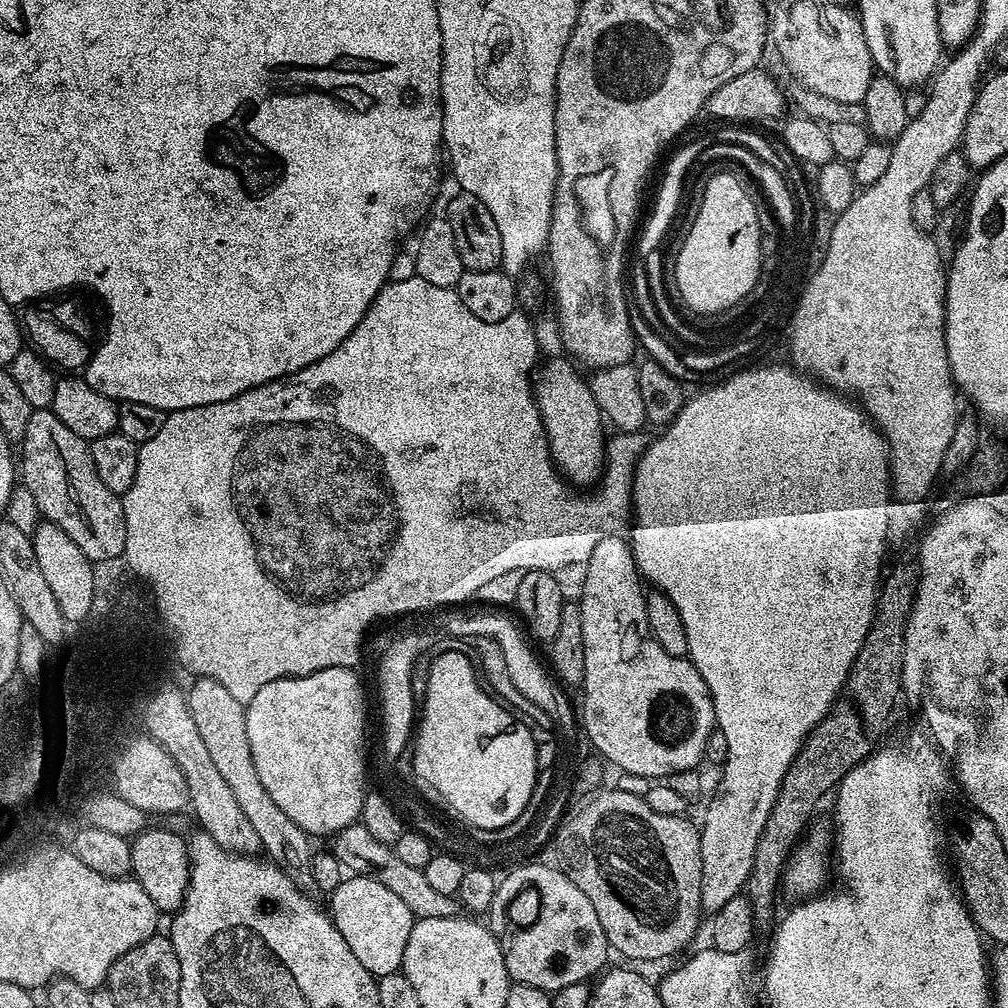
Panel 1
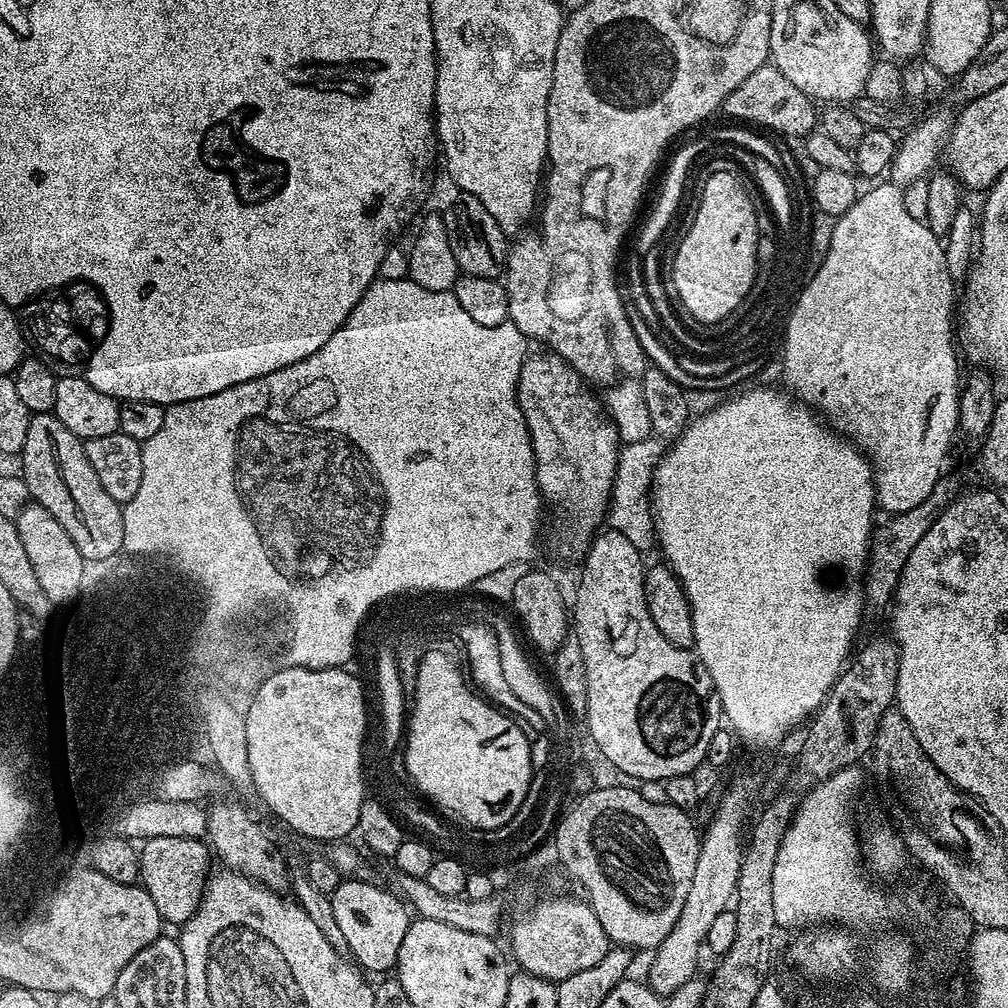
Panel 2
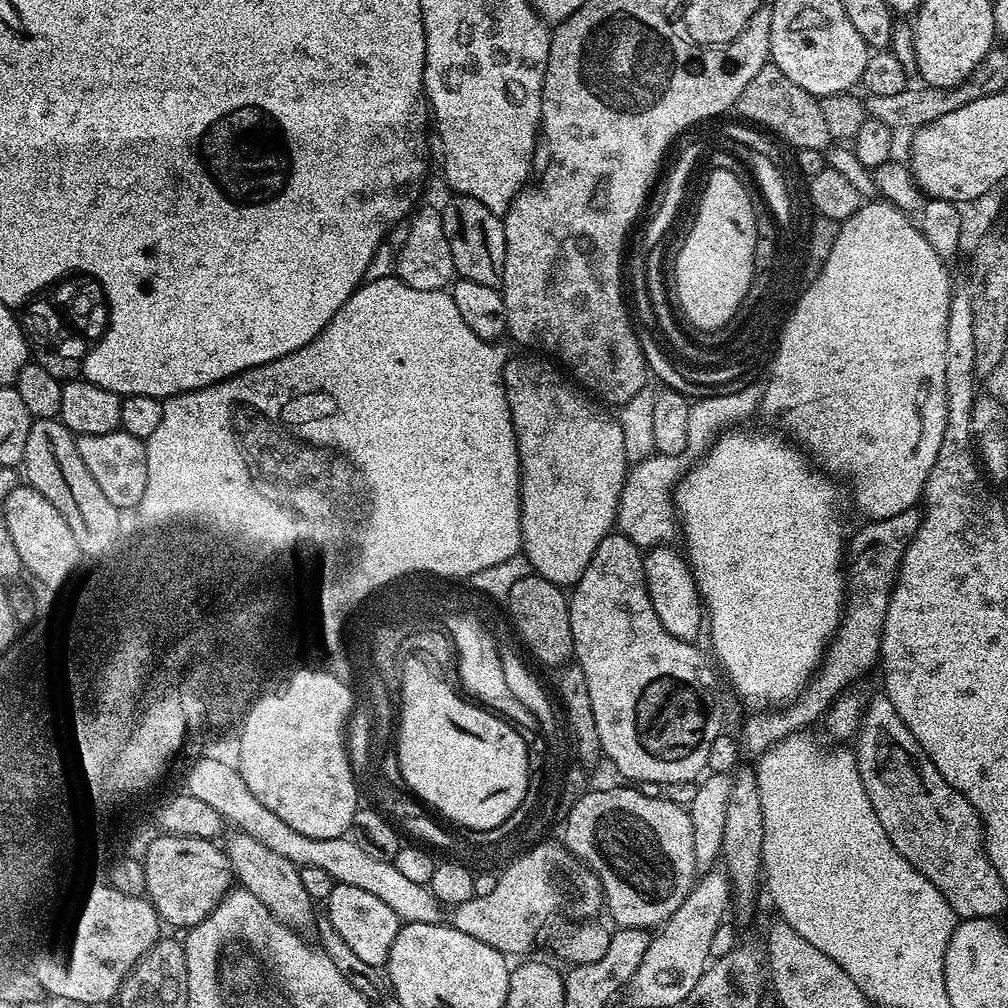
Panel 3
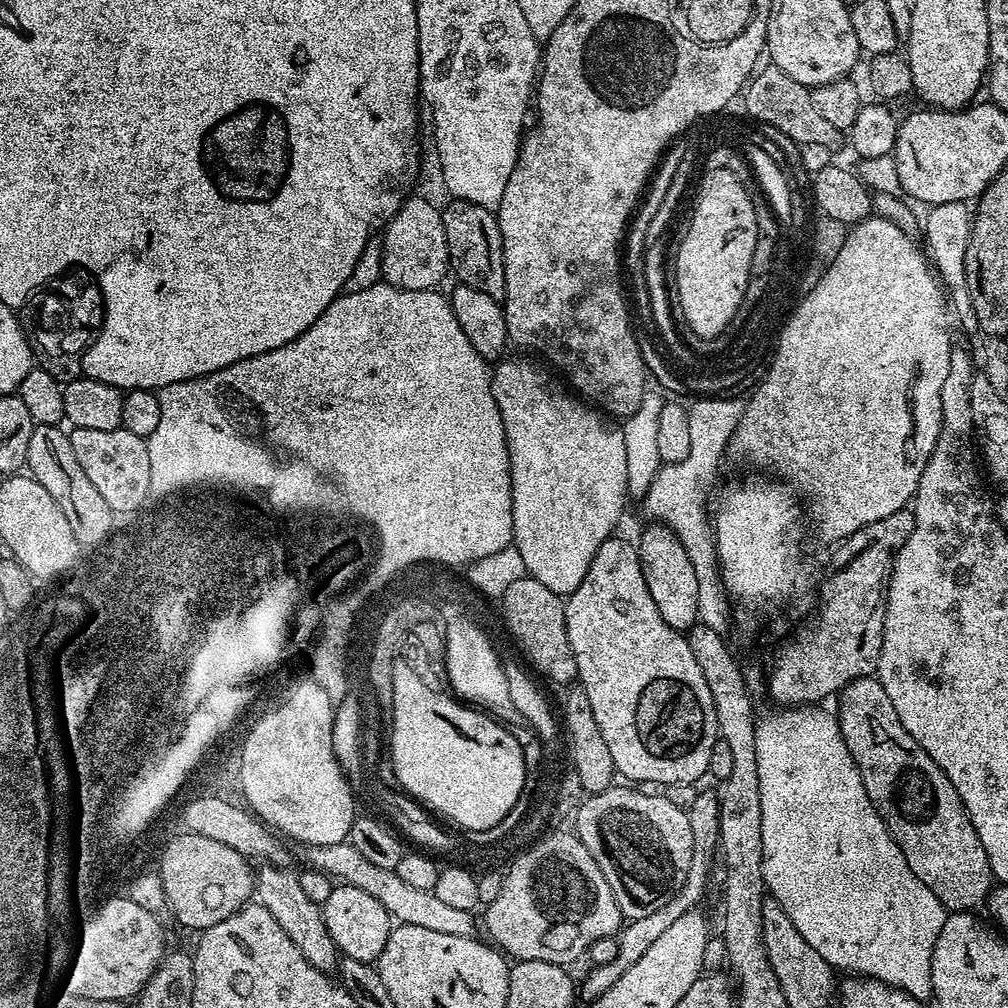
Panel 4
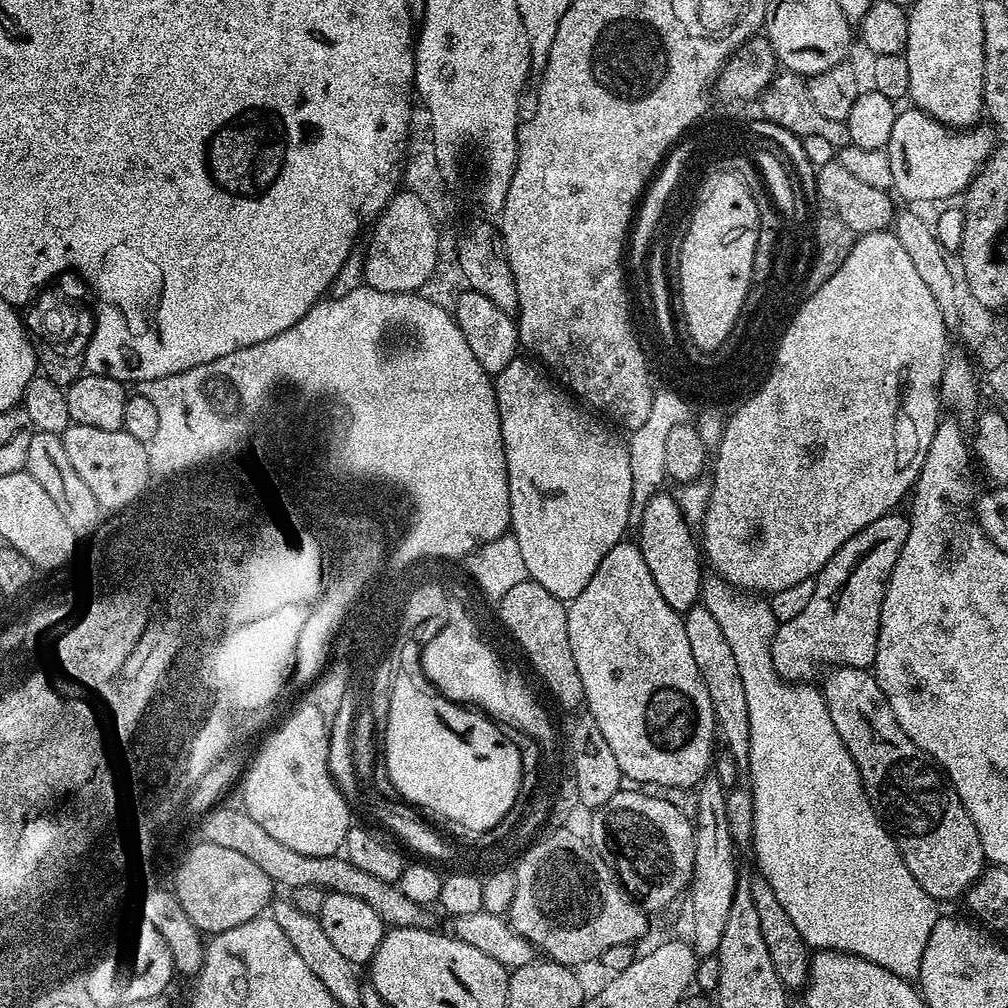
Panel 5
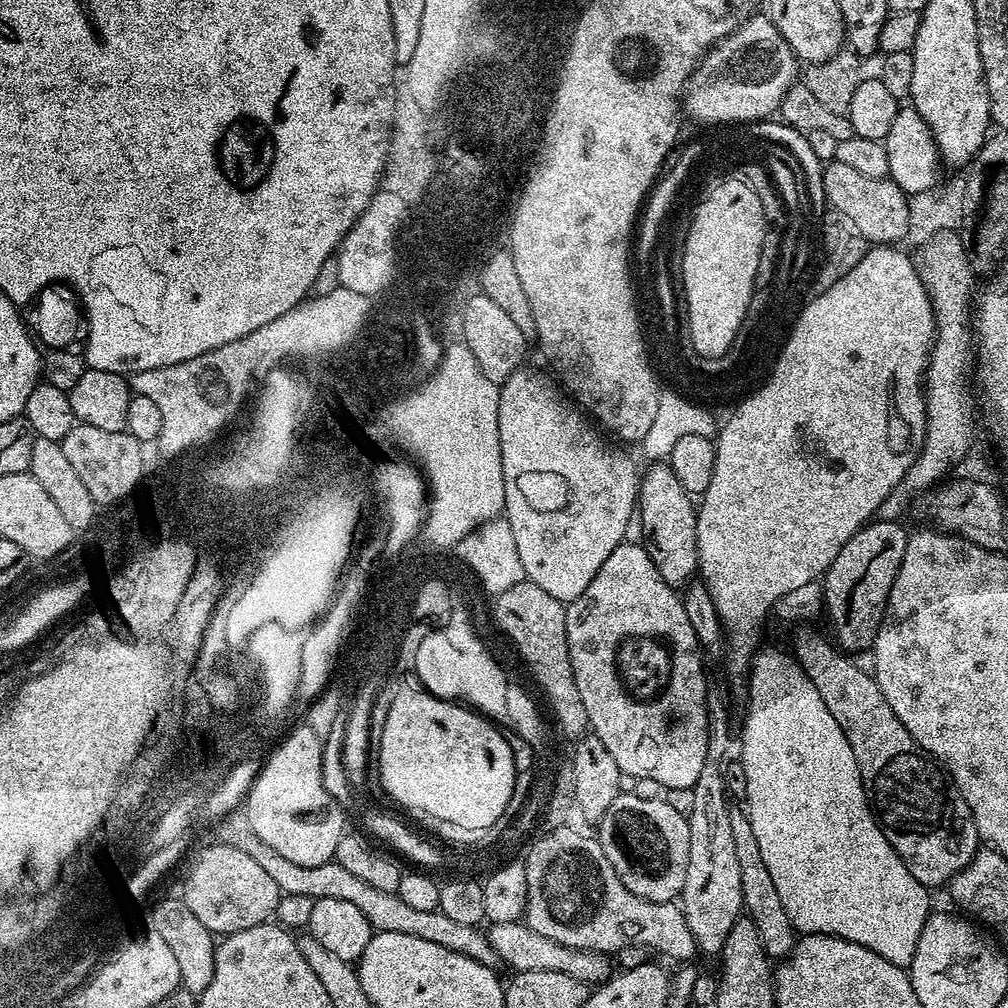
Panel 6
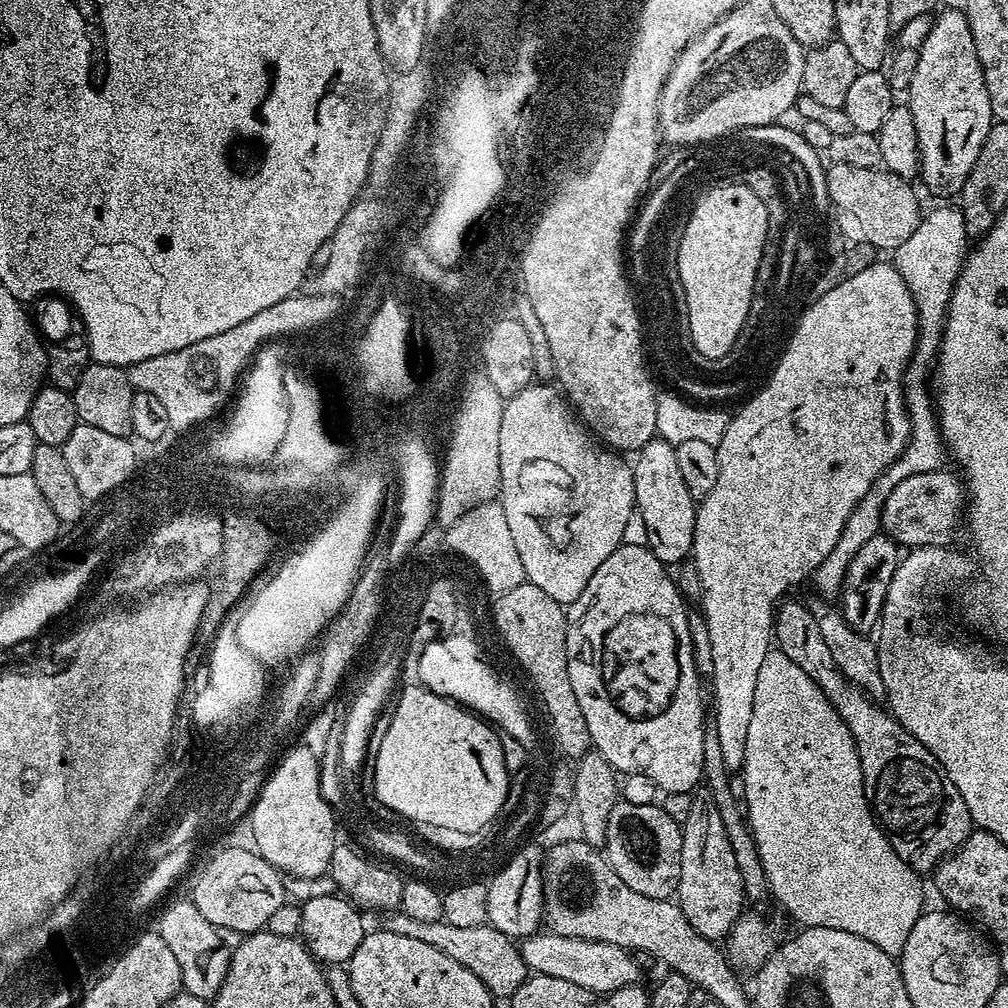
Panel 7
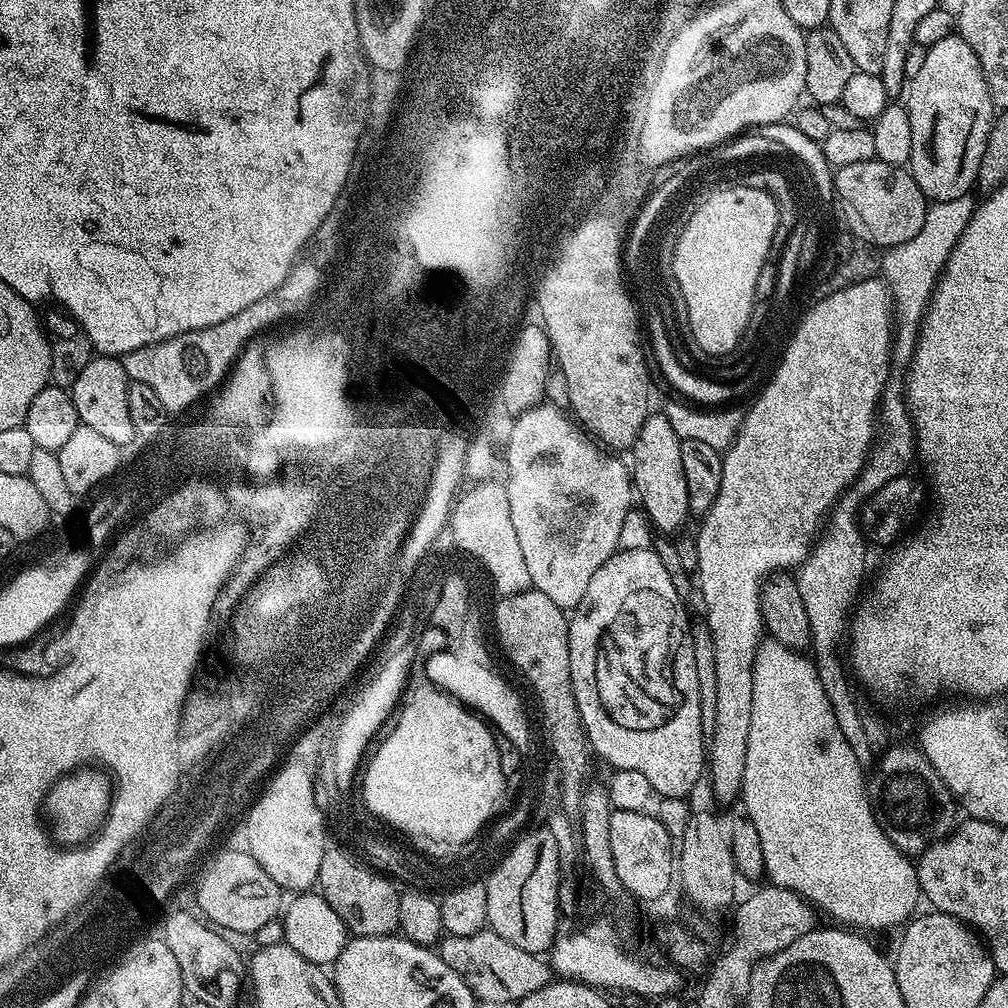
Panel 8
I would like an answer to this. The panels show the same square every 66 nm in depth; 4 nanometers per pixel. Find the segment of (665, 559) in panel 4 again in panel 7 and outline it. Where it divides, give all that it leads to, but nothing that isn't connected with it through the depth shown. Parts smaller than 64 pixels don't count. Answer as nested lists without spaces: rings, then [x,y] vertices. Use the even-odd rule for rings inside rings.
[[[659,438],[646,442],[646,446],[635,453],[632,477],[636,495],[635,509],[646,522],[647,548],[666,566],[676,566],[689,559],[694,542],[698,501],[692,497],[690,490],[686,490],[686,482],[678,466],[676,445]]]

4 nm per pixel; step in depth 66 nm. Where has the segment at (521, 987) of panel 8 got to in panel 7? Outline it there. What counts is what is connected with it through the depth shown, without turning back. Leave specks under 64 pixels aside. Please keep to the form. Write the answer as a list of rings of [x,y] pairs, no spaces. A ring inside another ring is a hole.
[[[399,910],[387,913],[383,920],[383,931],[402,934],[406,938],[418,938],[418,942],[426,942],[434,946],[434,950],[442,950],[446,958],[454,958],[458,966],[466,966],[470,974],[476,974],[491,990],[493,997],[511,998],[514,990],[518,990],[518,986],[522,986],[530,975],[530,969],[513,937],[502,934],[487,922],[478,926],[450,926],[442,918],[434,922],[418,922],[418,918],[410,918]]]

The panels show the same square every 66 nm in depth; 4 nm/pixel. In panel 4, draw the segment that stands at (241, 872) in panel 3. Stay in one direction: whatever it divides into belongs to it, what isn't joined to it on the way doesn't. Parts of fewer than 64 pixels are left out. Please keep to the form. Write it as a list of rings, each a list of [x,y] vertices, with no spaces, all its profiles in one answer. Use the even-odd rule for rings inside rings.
[[[264,866],[255,873],[256,887],[255,895],[258,897],[258,903],[263,908],[270,910],[274,914],[274,922],[286,930],[286,938],[298,946],[302,958],[314,966],[314,970],[335,973],[338,968],[338,949],[334,938],[330,938],[330,930],[326,930],[324,913],[321,905],[312,901],[310,893],[304,889],[304,884],[289,869],[284,866]]]

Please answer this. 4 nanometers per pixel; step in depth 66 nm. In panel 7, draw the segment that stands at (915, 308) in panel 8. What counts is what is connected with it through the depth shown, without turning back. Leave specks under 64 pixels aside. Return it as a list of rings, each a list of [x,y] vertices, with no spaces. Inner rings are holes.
[[[956,206],[936,208],[933,212],[925,211],[920,217],[918,230],[914,230],[914,234],[910,234],[910,238],[906,238],[902,246],[894,249],[894,263],[898,274],[902,274],[902,282],[906,282],[916,303],[916,345],[920,347],[920,376],[924,376],[924,368],[933,371],[936,353],[940,351],[940,342],[944,338],[948,303],[964,265],[964,257],[969,251],[970,237],[966,230],[964,213]]]

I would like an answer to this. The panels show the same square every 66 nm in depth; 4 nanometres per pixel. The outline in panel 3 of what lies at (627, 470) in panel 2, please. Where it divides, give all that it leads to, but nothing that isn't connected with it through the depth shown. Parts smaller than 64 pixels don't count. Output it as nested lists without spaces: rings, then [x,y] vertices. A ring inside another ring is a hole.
[[[653,454],[651,456],[647,456],[642,462],[638,462],[637,464],[631,465],[630,471],[628,476],[624,479],[624,495],[622,497],[622,503],[620,505],[620,510],[618,513],[619,519],[622,521],[624,520],[624,528],[622,528],[623,535],[630,537],[630,539],[636,543],[637,548],[641,550],[647,550],[650,548],[654,548],[657,546],[664,546],[669,543],[668,540],[671,538],[672,535],[677,535],[678,532],[678,508],[677,505],[674,503],[674,493],[677,491],[677,487],[686,471],[685,465],[680,465],[681,461],[674,456],[661,456],[659,454]]]

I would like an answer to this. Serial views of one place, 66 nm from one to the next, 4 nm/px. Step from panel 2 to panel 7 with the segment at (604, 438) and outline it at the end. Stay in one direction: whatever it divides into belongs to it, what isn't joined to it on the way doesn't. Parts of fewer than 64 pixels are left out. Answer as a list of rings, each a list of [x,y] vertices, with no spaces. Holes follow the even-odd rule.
[[[533,382],[504,400],[502,426],[498,434],[498,454],[500,455],[498,503],[506,514],[506,523],[510,525],[510,534],[514,538],[514,546],[518,549],[518,558],[522,558],[525,581],[538,586],[538,590],[542,590],[545,594],[550,594],[554,602],[567,606],[574,603],[582,594],[582,590],[586,590],[586,582],[594,578],[594,570],[598,570],[598,566],[602,566],[602,562],[606,562],[606,558],[610,558],[610,554],[614,554],[614,550],[623,544],[623,531],[630,513],[636,507],[636,495],[634,494],[632,464],[624,461],[627,459],[623,455],[597,443],[590,435],[589,429],[574,415],[569,401],[555,387],[554,389],[552,387],[553,385],[548,382]]]

